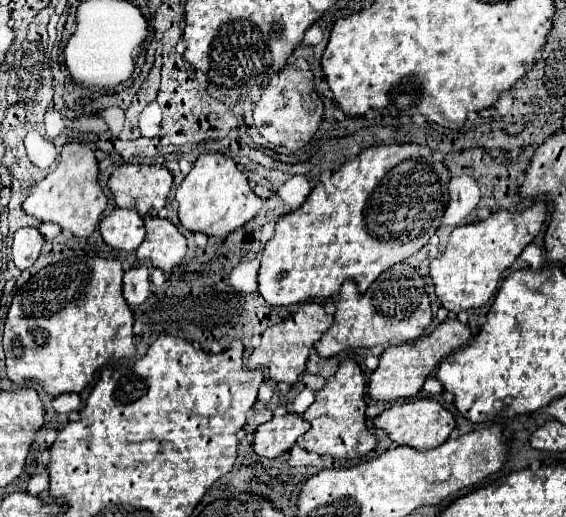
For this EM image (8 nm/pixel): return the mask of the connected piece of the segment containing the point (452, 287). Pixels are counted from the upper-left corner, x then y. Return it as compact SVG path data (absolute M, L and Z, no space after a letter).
M535 203L533 207L521 213L497 211L487 221L453 229L445 253L435 257L429 267L429 275L433 279L439 303L453 313L479 309L481 305L485 305L493 297L503 271L513 265L519 253L541 231L545 217L547 217L545 205Z

